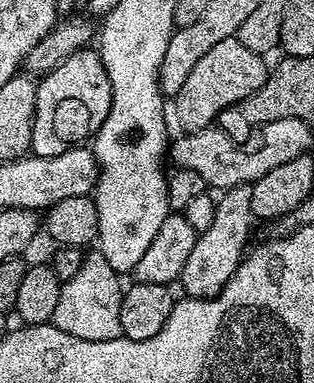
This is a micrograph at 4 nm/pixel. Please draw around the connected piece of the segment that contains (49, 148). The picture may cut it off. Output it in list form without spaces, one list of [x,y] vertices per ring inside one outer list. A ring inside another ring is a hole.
[[[83,51],[64,59],[56,71],[37,82],[36,111],[32,123],[30,153],[35,157],[60,155],[93,138],[110,110],[112,83],[104,71],[102,58],[94,51]]]

